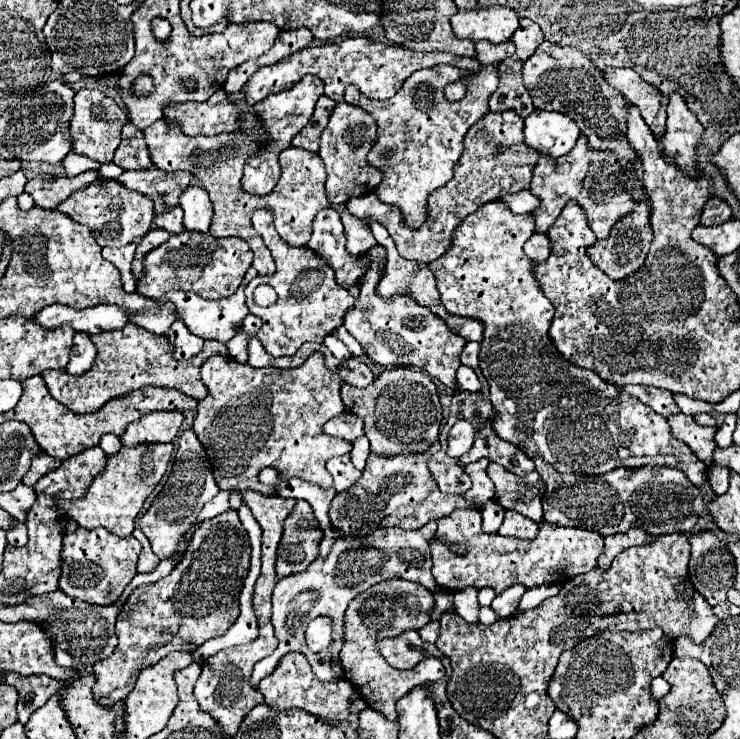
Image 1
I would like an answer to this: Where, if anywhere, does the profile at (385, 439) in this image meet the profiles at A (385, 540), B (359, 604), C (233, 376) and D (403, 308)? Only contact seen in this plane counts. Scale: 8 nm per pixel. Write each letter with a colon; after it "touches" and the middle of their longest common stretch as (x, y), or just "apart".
A: apart
B: apart
C: touches (340, 396)
D: touches (423, 371)

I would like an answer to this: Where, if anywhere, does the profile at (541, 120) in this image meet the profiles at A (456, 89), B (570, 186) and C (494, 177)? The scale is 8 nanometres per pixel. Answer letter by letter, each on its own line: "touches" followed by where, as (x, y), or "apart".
A: apart
B: touches (563, 154)
C: touches (526, 142)

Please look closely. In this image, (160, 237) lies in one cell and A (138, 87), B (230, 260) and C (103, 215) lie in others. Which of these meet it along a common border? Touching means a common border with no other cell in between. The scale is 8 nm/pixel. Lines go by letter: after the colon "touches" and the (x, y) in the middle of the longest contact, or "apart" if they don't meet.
A: apart
B: touches (148, 252)
C: touches (145, 234)

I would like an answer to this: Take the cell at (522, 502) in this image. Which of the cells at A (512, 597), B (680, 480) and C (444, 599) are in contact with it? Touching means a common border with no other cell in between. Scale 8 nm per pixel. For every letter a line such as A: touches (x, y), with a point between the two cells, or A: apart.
A: apart
B: touches (544, 492)
C: apart

